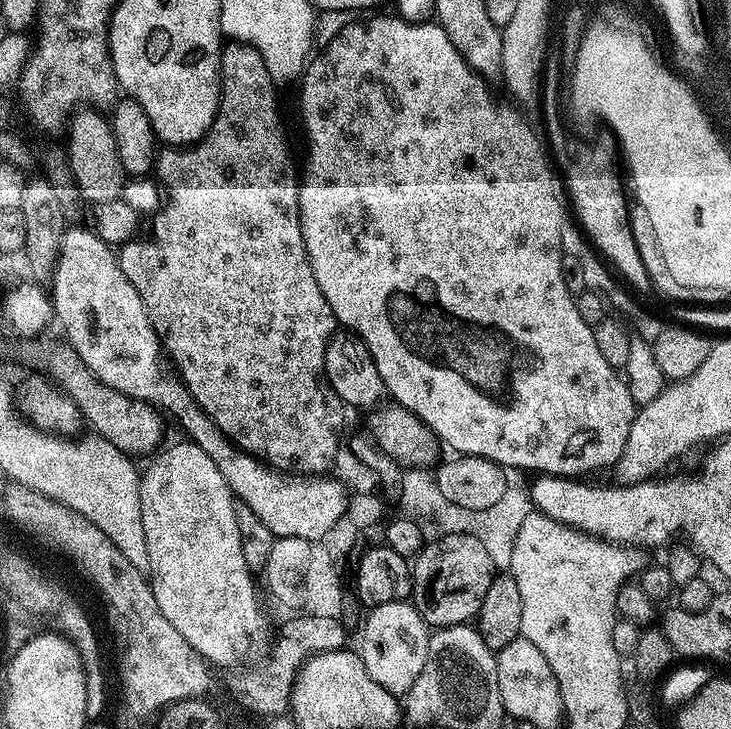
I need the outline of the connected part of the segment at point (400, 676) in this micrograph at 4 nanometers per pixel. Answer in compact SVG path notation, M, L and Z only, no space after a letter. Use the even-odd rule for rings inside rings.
M409 601L373 605L369 612L358 645L363 665L383 689L390 690L397 696L407 695L414 678L421 672L428 657L429 625Z

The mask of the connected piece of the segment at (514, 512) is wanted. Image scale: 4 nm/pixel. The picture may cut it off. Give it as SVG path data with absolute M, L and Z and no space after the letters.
M516 478L509 479L508 486L504 494L502 494L501 500L494 502L493 506L488 506L484 510L474 511L466 510L465 507L454 506L448 499L440 501L440 504L433 506L434 518L430 521L431 527L435 527L435 532L439 537L452 536L453 533L468 532L472 537L478 538L482 542L486 550L489 551L493 564L497 569L505 569L510 560L510 554L513 552L513 540L516 537L517 530L520 529L522 522L525 518L530 516L534 510L534 505L531 500L531 493L526 484L522 484L516 481Z

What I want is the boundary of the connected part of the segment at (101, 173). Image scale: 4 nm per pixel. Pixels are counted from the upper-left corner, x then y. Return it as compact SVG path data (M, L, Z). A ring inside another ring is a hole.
M92 110L79 111L71 117L66 128L66 133L68 132L68 145L66 145L68 165L74 174L81 197L92 206L121 199L126 185L126 173L120 166L111 123L105 117L103 120L100 116L103 115Z

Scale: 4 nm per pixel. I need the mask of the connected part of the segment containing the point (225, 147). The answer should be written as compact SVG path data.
M232 42L220 53L220 105L218 110L212 117L212 124L205 131L204 135L197 139L196 143L185 147L183 150L164 150L159 153L158 159L155 161L154 168L158 173L160 171L159 181L168 184L168 206L161 207L155 213L156 218L156 241L151 244L148 240L140 240L141 238L133 238L119 249L120 265L122 266L122 274L126 274L126 278L130 278L130 282L134 286L134 290L138 290L138 294L142 298L142 302L148 311L148 317L152 323L152 328L156 331L157 337L162 341L163 347L168 347L168 352L172 355L172 360L176 363L175 371L178 373L179 379L190 390L190 394L196 400L198 407L203 410L213 422L224 431L225 436L243 452L250 453L251 456L257 456L259 460L266 464L272 465L273 468L280 469L281 472L290 472L293 474L324 474L328 467L336 460L336 451L340 448L340 436L336 431L340 428L340 408L342 409L342 401L337 396L336 391L329 386L328 383L322 383L324 376L324 345L328 337L337 329L338 321L333 316L330 306L326 302L326 298L322 294L322 290L318 286L318 278L314 278L314 270L308 261L306 254L306 246L302 238L302 230L300 229L300 217L296 206L296 194L298 191L298 172L292 169L292 156L288 153L288 140L284 137L284 124L280 121L280 108L276 105L277 85L270 78L270 74L266 70L266 62L262 62L262 54L258 54L256 48L251 48L248 44Z

